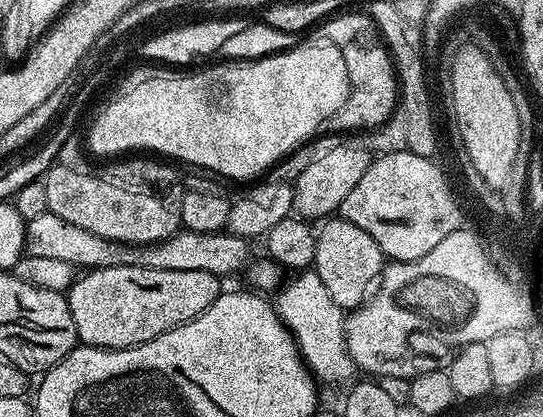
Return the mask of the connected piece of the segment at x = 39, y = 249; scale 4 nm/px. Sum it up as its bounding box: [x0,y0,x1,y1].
[26,210,251,278]

